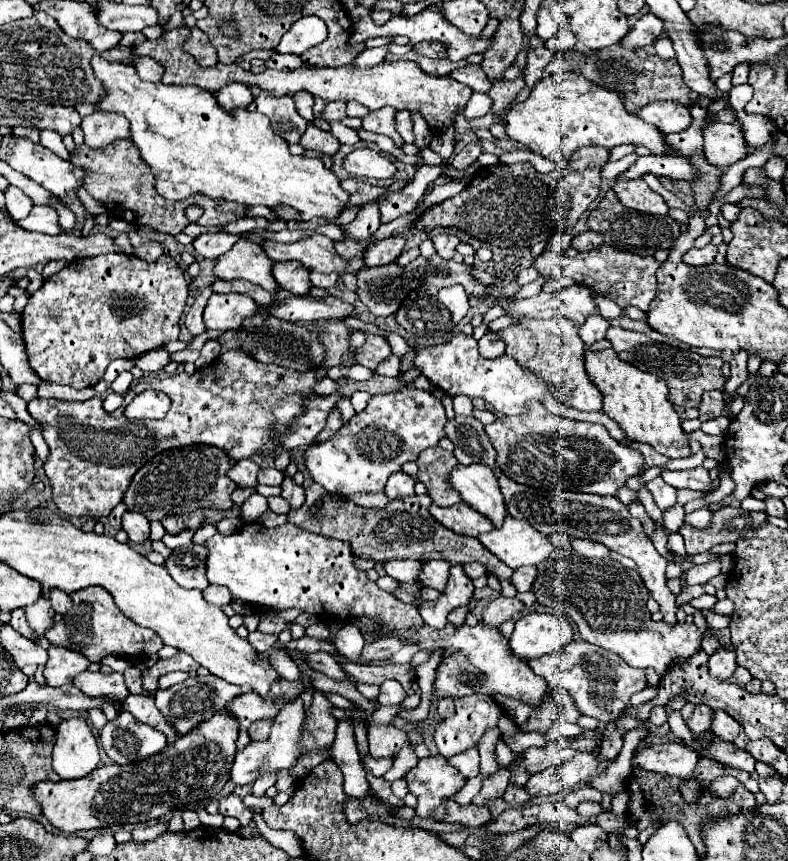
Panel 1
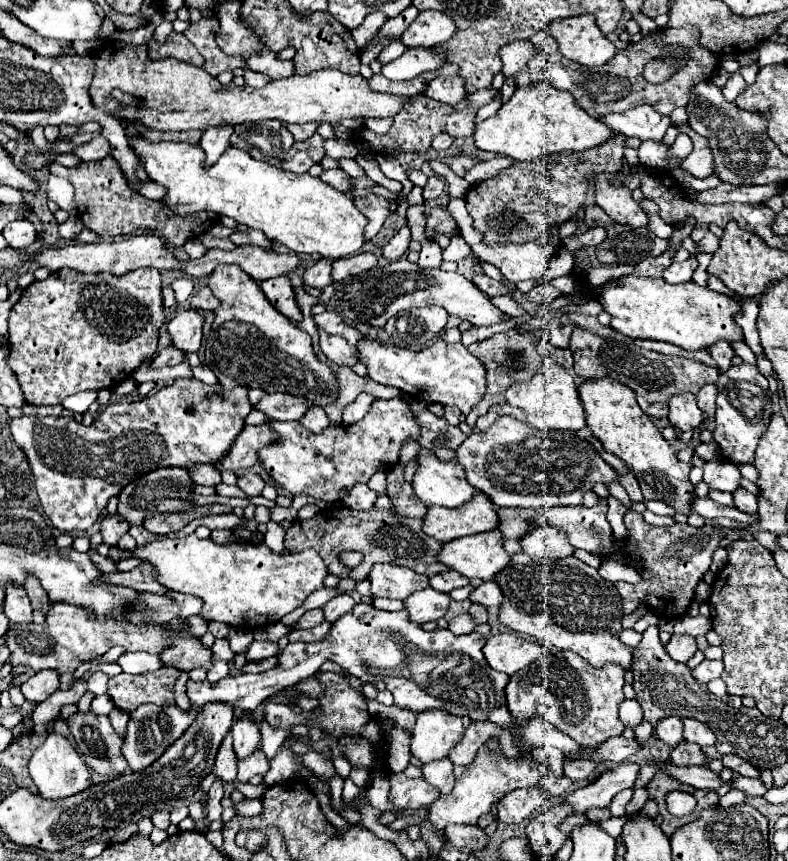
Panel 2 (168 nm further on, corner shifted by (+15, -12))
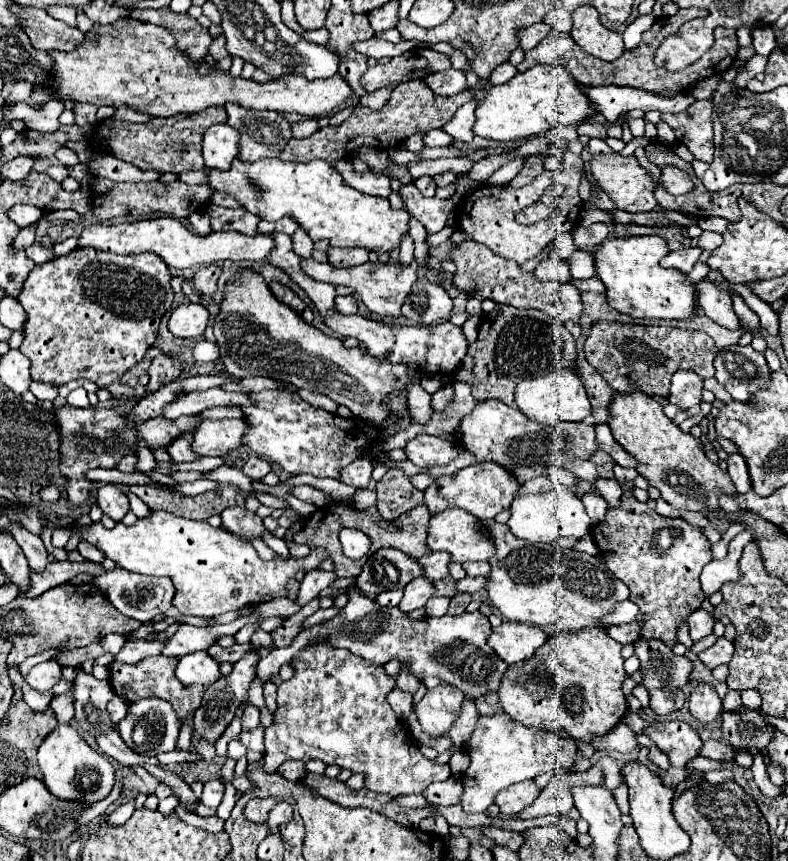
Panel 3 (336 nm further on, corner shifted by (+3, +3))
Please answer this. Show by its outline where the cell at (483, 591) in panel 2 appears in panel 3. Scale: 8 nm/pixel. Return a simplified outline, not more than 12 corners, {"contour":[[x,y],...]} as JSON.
{"contour":[[465,577],[457,581],[457,591],[485,591],[489,577]]}

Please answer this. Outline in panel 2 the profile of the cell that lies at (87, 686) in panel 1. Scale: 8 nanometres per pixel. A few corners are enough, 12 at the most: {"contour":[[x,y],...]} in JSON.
{"contour":[[95,672],[87,688],[93,694],[105,694],[107,674]]}

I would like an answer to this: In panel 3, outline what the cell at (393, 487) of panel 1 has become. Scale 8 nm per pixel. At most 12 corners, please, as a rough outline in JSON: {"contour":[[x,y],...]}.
{"contour":[[359,457],[341,481],[359,489],[371,483],[373,463],[369,457]]}

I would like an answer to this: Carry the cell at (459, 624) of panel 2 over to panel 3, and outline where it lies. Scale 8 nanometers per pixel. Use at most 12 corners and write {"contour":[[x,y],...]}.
{"contour":[[459,593],[451,599],[449,615],[465,613],[471,603],[469,593]]}

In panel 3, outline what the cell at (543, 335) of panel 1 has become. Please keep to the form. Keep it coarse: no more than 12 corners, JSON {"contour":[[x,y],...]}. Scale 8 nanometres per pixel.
{"contour":[[573,369],[521,381],[515,403],[547,425],[591,415]]}

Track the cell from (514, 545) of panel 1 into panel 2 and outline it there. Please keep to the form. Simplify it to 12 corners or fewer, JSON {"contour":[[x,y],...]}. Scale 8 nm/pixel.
{"contour":[[499,530],[445,542],[437,560],[487,582],[511,562]]}

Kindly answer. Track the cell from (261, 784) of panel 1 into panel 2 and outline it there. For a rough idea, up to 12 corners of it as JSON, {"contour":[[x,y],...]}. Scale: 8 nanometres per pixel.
{"contour":[[263,750],[237,760],[237,780],[249,782],[269,771]]}

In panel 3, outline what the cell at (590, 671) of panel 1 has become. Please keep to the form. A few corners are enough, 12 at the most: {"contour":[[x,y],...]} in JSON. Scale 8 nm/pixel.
{"contour":[[549,637],[499,699],[535,729],[589,741],[629,711],[623,645]]}

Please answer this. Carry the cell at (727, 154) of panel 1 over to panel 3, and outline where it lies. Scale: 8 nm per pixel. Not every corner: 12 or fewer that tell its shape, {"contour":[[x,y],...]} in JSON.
{"contour":[[711,99],[677,115],[661,115],[695,159],[709,163],[715,151]]}

